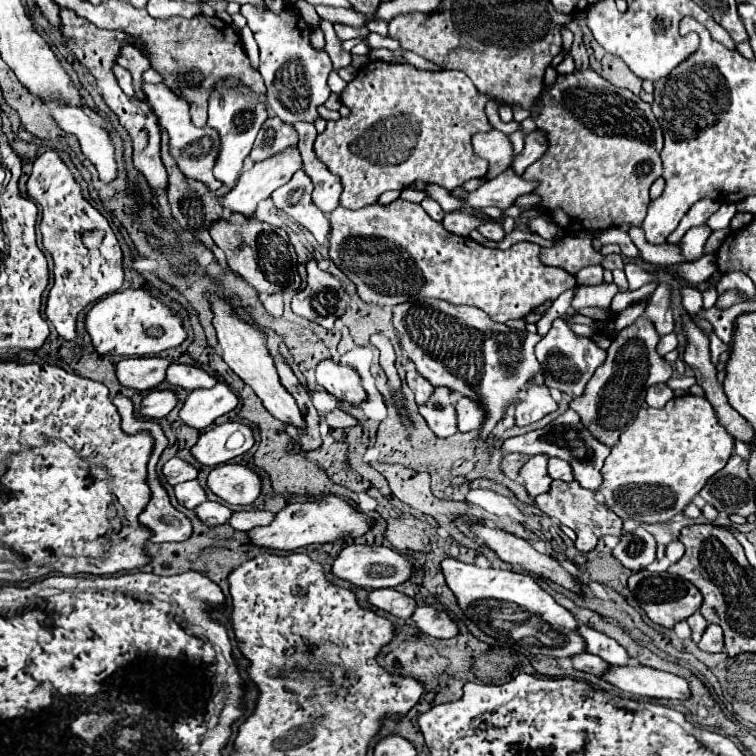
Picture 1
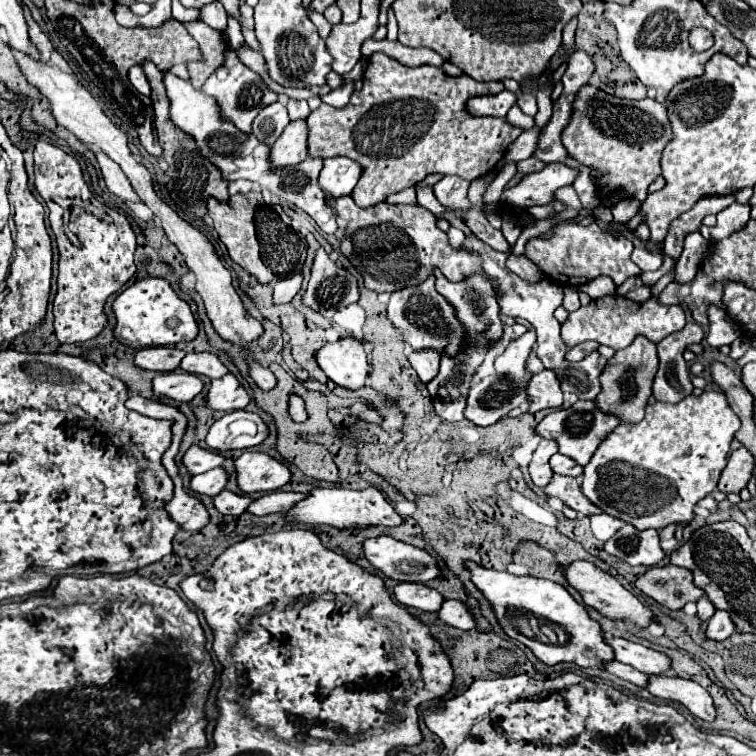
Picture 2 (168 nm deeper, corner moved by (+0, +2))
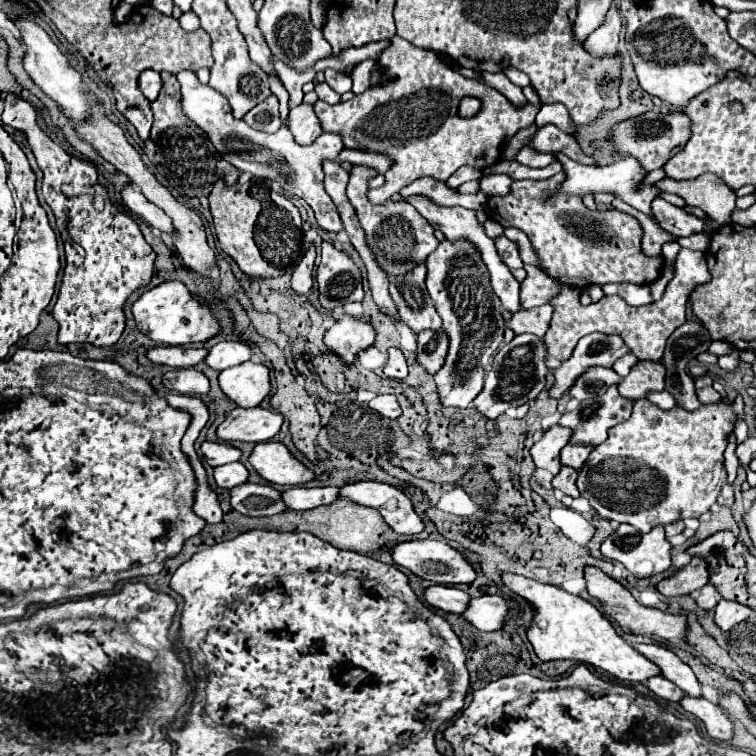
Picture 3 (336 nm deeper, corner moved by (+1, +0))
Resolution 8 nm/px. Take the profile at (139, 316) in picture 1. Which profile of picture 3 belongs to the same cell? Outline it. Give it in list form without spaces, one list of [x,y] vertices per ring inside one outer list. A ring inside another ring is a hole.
[[[168,280],[160,286],[146,290],[132,306],[132,314],[136,320],[136,326],[148,334],[150,340],[164,346],[186,346],[186,344],[198,344],[214,338],[220,332],[220,322],[212,314],[212,310],[204,304],[200,304],[192,292],[186,288],[180,280]]]

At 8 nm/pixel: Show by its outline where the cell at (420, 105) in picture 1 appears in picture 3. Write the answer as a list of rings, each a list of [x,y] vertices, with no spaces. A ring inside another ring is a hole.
[[[400,36],[390,42],[378,60],[388,76],[382,86],[368,88],[364,94],[334,106],[322,100],[316,102],[316,116],[324,132],[342,134],[346,148],[382,152],[394,158],[394,166],[386,172],[386,184],[368,190],[370,202],[386,202],[400,188],[422,176],[448,180],[464,164],[484,170],[500,160],[506,134],[516,134],[534,124],[540,106],[530,102],[514,106],[486,82],[464,78],[444,64],[436,52],[418,48]],[[466,96],[478,98],[482,104],[478,114],[470,118],[458,116],[458,104]]]

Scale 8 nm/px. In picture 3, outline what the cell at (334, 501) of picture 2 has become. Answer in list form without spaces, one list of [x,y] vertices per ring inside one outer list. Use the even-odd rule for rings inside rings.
[[[354,482],[340,490],[340,498],[376,508],[396,534],[416,536],[426,528],[424,520],[416,514],[412,500],[402,488],[384,482]]]

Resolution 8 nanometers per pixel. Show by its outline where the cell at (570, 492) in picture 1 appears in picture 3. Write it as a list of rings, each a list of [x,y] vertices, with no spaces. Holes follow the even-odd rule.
[[[562,466],[560,472],[556,474],[556,478],[552,480],[552,486],[558,488],[558,490],[562,490],[564,494],[568,494],[568,496],[572,496],[572,498],[578,498],[580,492],[578,492],[578,488],[576,488],[576,474],[578,474],[578,472],[576,472],[574,468]]]

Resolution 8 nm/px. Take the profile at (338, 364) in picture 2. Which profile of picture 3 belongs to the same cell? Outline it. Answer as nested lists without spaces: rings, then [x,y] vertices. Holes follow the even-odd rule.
[[[342,314],[326,332],[324,342],[330,350],[336,350],[336,354],[340,354],[346,364],[352,364],[358,352],[374,344],[374,328],[364,318]]]

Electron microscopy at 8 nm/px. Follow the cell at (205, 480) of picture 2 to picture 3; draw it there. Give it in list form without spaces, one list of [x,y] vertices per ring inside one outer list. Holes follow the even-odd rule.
[[[230,462],[224,466],[214,468],[214,480],[220,488],[234,488],[248,480],[250,472],[242,462]]]

